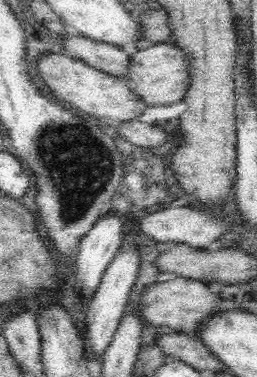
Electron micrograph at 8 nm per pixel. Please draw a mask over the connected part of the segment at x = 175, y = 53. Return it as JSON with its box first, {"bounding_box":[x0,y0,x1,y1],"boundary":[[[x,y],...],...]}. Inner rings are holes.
{"bounding_box":[124,43,189,107],"boundary":[[[158,43],[129,56],[129,69],[124,80],[146,107],[163,107],[183,100],[189,85],[189,64],[185,52],[173,43]]]}

